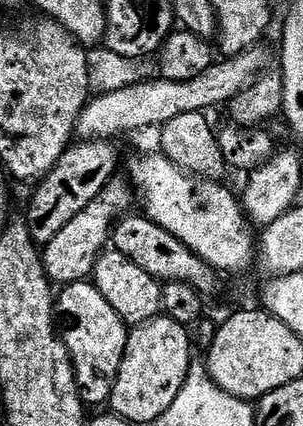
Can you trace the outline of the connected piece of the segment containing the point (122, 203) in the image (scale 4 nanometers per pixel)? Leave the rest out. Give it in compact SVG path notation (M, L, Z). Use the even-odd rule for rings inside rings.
M116 174L105 181L102 192L96 194L82 212L76 213L73 220L65 222L62 231L45 245L42 257L49 281L65 286L85 281L95 271L96 259L109 245L116 223L131 211L135 189L129 180Z

